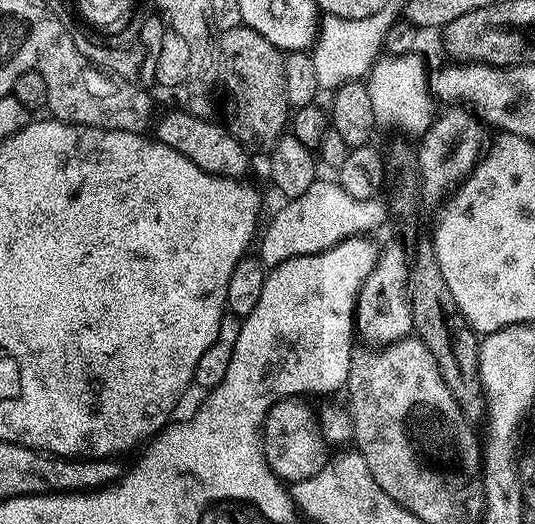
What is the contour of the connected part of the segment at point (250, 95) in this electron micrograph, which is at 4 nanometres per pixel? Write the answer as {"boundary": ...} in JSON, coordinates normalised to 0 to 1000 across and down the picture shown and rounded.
{"boundary":[[[460,50],[407,63],[406,99],[413,109],[415,158],[424,158],[424,176],[439,197],[439,261],[464,284],[505,284],[540,237],[531,101]]]}

